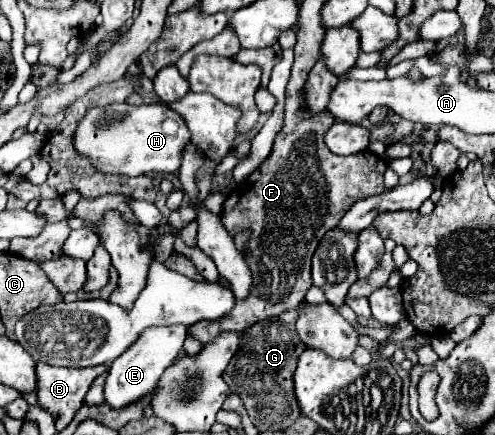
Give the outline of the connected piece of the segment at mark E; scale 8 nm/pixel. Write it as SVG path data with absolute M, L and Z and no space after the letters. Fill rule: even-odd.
M186 326L146 328L138 336L138 340L112 362L110 374L108 374L108 380L104 386L106 404L110 404L112 408L122 408L122 406L128 406L128 404L140 400L148 392L152 392L158 384L158 378L162 376L162 370L166 370L166 366L170 366L170 362L174 362L174 358L180 356L184 340L186 340Z

